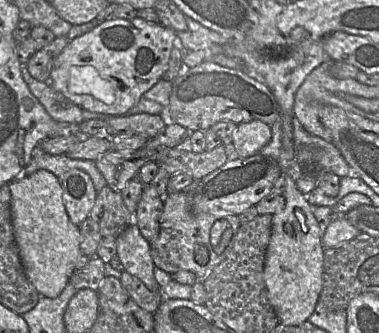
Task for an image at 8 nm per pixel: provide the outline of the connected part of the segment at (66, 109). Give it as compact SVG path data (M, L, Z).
M22 65L21 73L31 93L39 100L51 118L56 121L79 124L92 119L107 121L114 116L90 112L75 105L62 93L53 89L49 81L41 82L32 77L26 65Z

